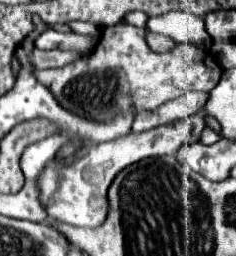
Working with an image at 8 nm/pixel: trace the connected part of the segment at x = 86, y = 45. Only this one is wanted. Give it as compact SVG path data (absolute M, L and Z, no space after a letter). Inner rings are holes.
M47 29L35 39L37 49L79 49L81 55L92 51L96 43L97 40L91 39L91 37L83 37L74 32L61 33L55 29Z

